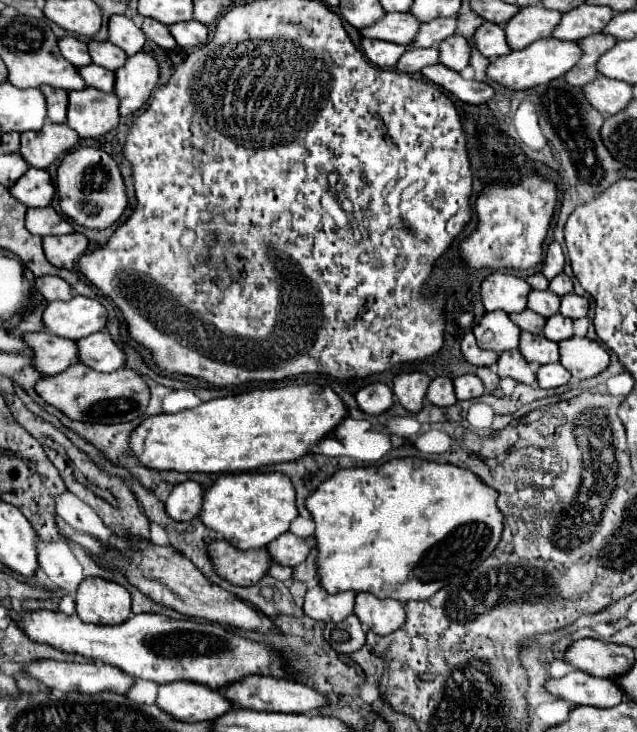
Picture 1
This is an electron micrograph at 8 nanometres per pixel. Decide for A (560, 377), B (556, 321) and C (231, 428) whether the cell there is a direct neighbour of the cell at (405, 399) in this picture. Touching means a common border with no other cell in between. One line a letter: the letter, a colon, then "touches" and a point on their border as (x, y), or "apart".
A: apart
B: apart
C: apart

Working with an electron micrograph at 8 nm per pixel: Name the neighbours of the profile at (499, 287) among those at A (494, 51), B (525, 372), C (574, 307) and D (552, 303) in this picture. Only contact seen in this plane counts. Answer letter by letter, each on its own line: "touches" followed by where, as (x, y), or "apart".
A: apart
B: apart
C: apart
D: touches (527, 298)

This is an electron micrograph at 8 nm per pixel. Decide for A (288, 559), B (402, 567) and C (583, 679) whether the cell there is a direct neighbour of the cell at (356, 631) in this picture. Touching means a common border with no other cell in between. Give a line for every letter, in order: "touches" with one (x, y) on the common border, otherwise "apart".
A: apart
B: apart
C: apart

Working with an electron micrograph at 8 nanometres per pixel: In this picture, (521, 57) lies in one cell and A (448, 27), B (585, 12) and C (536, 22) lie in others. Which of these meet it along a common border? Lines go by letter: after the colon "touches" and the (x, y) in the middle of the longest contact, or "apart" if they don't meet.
A: apart
B: touches (563, 40)
C: touches (530, 43)

